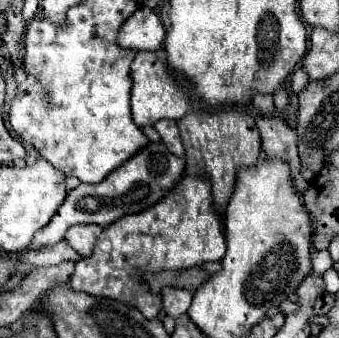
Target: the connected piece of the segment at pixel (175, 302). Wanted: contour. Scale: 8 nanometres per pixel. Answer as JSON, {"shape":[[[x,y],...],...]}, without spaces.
{"shape":[[[167,287],[167,307],[165,307],[165,313],[171,315],[171,317],[179,317],[181,313],[185,313],[189,309],[191,299],[193,299],[193,295],[189,291]]]}

